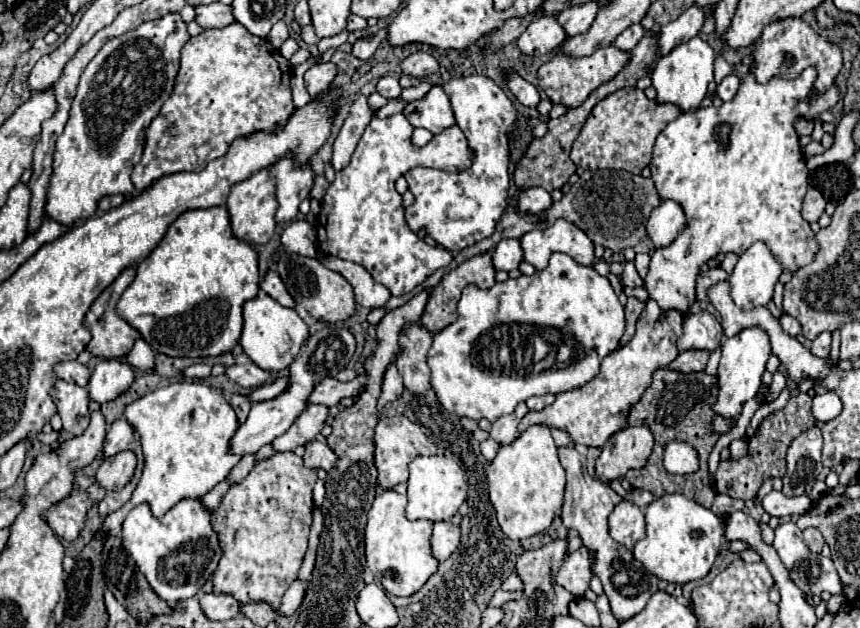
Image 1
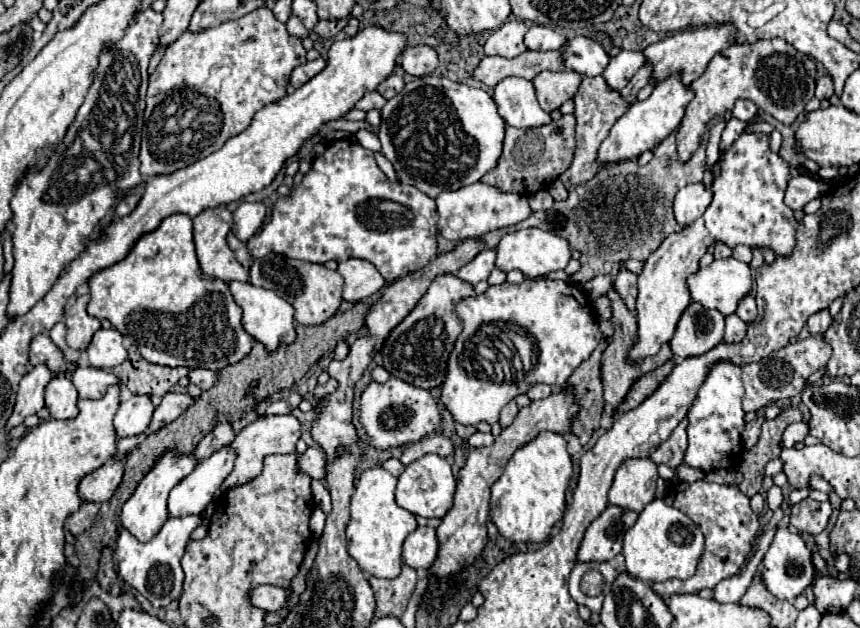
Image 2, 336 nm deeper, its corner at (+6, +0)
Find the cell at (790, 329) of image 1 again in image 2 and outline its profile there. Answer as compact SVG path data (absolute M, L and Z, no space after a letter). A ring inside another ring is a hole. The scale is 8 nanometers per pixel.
M746 295L740 303L738 303L738 311L736 315L744 321L744 323L754 323L756 321L756 315L758 315L758 309L756 309L756 301L752 295Z

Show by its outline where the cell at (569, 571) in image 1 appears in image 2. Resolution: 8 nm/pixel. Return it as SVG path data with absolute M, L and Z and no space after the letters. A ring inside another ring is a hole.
M608 505L606 511L590 523L576 553L578 563L602 563L610 561L622 551L624 533L636 523L638 513L624 511Z

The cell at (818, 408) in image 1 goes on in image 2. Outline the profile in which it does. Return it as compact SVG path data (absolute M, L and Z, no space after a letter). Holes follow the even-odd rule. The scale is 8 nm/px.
M806 421L790 423L790 425L786 427L786 431L784 431L782 445L784 445L784 447L794 447L794 443L802 441L806 435L808 435L808 423L806 423Z

